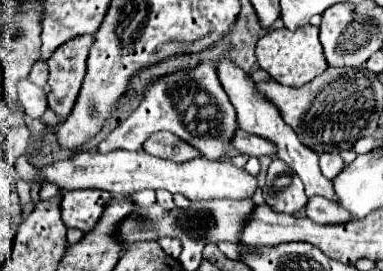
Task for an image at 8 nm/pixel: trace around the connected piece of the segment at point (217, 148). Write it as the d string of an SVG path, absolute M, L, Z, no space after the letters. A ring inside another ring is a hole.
M201 63L191 71L179 71L173 73L153 85L147 87L145 97L137 111L129 119L125 119L121 125L117 125L105 141L99 143L97 151L109 153L115 149L125 151L137 151L143 147L147 137L157 131L171 131L177 137L185 139L189 145L201 151L207 159L221 159L223 153L227 153L229 139L233 137L237 127L233 105L229 103L229 97L225 95L217 71L211 63Z

